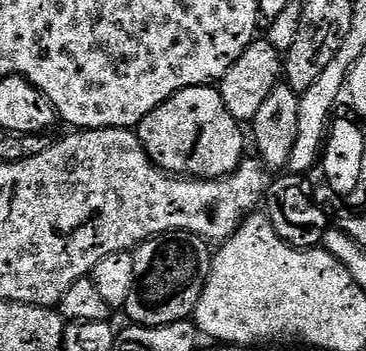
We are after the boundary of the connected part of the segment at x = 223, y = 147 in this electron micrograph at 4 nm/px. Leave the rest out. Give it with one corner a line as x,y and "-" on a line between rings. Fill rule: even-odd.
206,85
203,87
188,87
179,93
175,93
163,105
159,105
151,113
147,113
147,117
143,117
143,121
139,124
139,134
141,143
145,147
145,152
149,158
166,173
172,173
177,177
192,177
194,179
221,179
225,175
230,175
231,172
236,171
240,166
241,160
246,158
247,151
245,151
245,139
247,143
247,135
241,132
242,124
231,114
227,109
227,105
223,101
220,90
216,86

